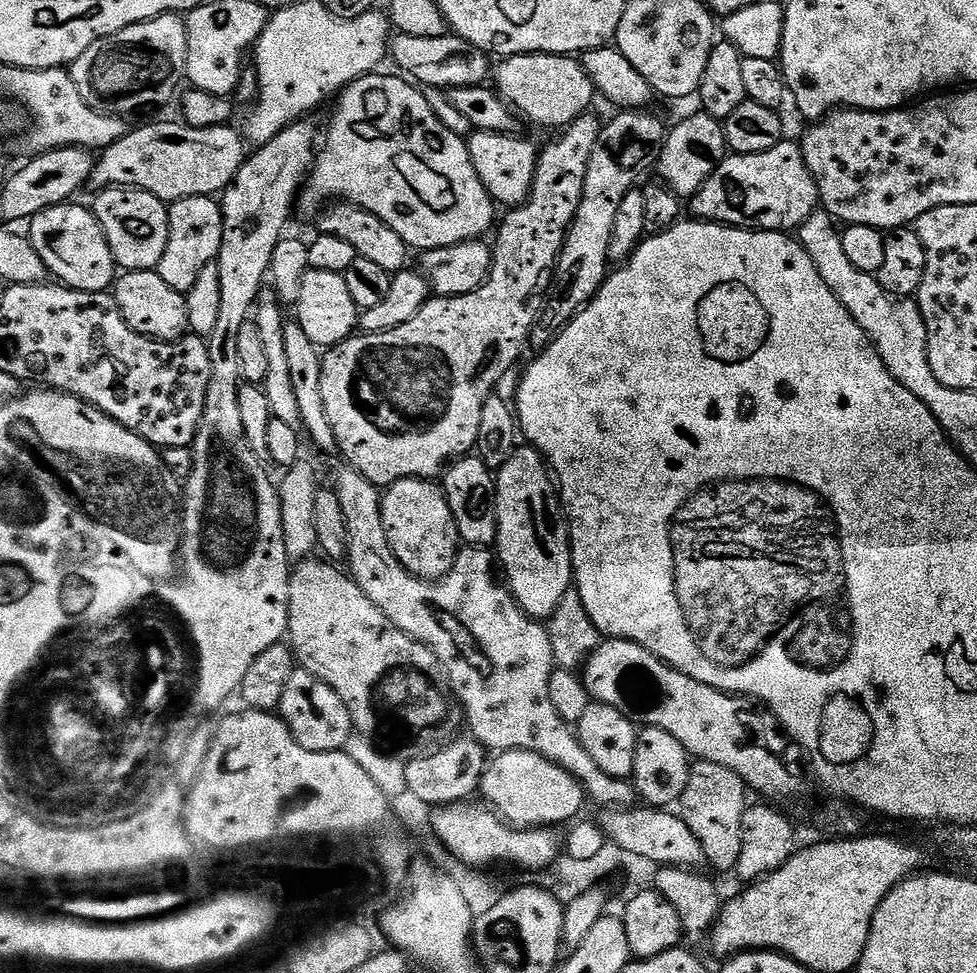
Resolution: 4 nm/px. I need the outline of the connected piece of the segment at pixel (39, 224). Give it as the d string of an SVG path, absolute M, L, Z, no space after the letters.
M76 203L59 204L42 210L32 217L26 235L32 241L34 250L38 250L38 256L48 267L49 273L64 287L79 292L109 291L118 275L118 265L110 250L110 242L106 242L106 234L96 221L95 211Z

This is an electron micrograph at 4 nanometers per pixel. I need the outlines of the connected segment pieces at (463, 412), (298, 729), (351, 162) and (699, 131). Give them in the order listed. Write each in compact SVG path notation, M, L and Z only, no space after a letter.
M592 114L579 116L573 124L568 125L559 133L557 140L549 142L545 148L539 149L536 157L536 173L533 178L532 192L520 207L515 207L503 213L496 232L496 244L491 245L492 269L488 275L488 281L478 290L461 296L436 296L430 298L402 326L385 332L369 332L367 334L353 334L340 345L331 349L323 357L322 366L322 398L326 398L326 418L330 418L330 426L334 429L334 438L339 455L344 455L347 467L358 470L362 478L366 478L371 484L381 490L386 490L392 484L400 480L430 480L435 481L453 462L469 455L476 447L478 438L478 426L482 423L482 406L486 406L486 398L497 391L496 383L515 366L524 352L524 347L529 347L532 339L532 329L537 327L542 313L546 308L544 295L548 287L553 287L554 277L558 272L560 252L564 248L564 239L572 229L574 218L578 214L578 206L582 202L582 186L586 186L586 166L590 166L590 154L594 154L594 146L598 142L601 121L596 121Z
M297 670L290 674L290 682L286 682L286 690L282 690L282 702L278 715L284 721L290 734L302 746L311 752L339 752L347 749L349 740L353 739L354 729L350 710L346 710L346 702L326 686L314 674Z
M380 75L359 76L339 93L328 137L325 140L323 137L319 145L303 189L302 204L304 200L308 208L323 205L324 196L332 196L328 198L336 202L357 204L382 218L382 222L386 222L386 226L390 226L390 230L394 230L394 234L398 234L412 250L445 248L464 240L481 239L485 235L483 232L493 227L498 208L474 170L465 137L451 132L437 118L427 95L415 83L399 75Z
M703 110L697 113L697 116L686 117L681 124L676 124L673 128L671 125L654 165L654 172L660 175L657 177L684 202L691 201L692 196L702 190L706 178L710 178L710 174L718 170L718 166L730 152L724 137L723 123Z

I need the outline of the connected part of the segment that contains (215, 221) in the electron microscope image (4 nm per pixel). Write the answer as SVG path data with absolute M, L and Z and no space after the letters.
M191 196L181 200L171 201L168 209L168 241L166 242L166 254L162 254L162 262L159 266L160 276L167 284L174 286L174 290L187 294L198 282L198 274L206 270L206 266L214 263L220 254L222 246L222 214L219 203L210 196Z

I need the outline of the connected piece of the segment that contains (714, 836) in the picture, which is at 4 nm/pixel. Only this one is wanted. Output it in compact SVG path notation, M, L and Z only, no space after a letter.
M696 760L678 801L678 815L690 826L694 838L702 845L702 854L708 859L707 867L731 873L742 850L742 814L750 803L749 789L726 766L714 766L714 762Z

